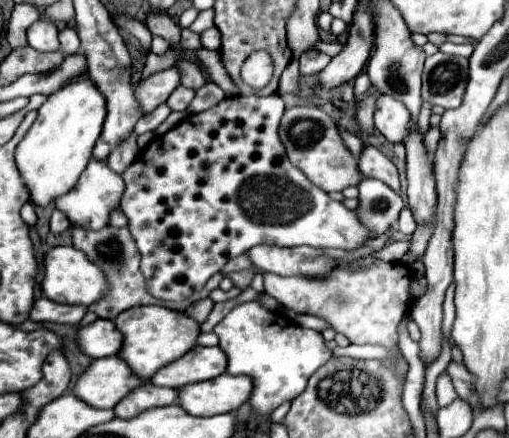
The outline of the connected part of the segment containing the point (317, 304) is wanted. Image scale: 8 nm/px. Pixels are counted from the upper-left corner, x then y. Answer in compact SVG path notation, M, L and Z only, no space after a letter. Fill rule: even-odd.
M376 262L370 270L334 270L326 282L306 282L306 278L284 278L278 274L262 274L264 292L282 306L310 316L324 318L336 332L342 332L352 344L398 346L396 326L410 310L412 274L400 262Z

